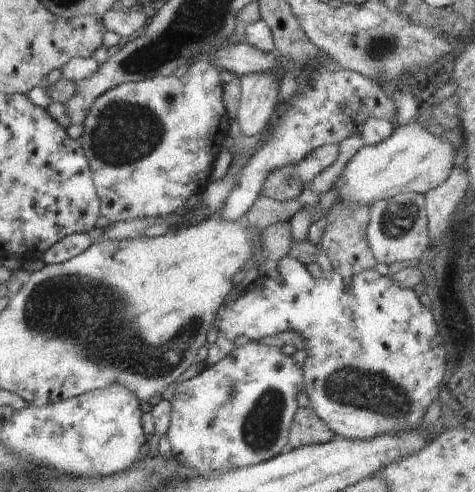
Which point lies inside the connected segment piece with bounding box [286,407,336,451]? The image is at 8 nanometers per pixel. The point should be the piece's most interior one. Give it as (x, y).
(307, 429)

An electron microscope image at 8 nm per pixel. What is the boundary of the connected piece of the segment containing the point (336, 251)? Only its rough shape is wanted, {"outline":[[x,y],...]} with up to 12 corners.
{"outline":[[369,205],[325,213],[322,249],[345,279],[374,270]]}

